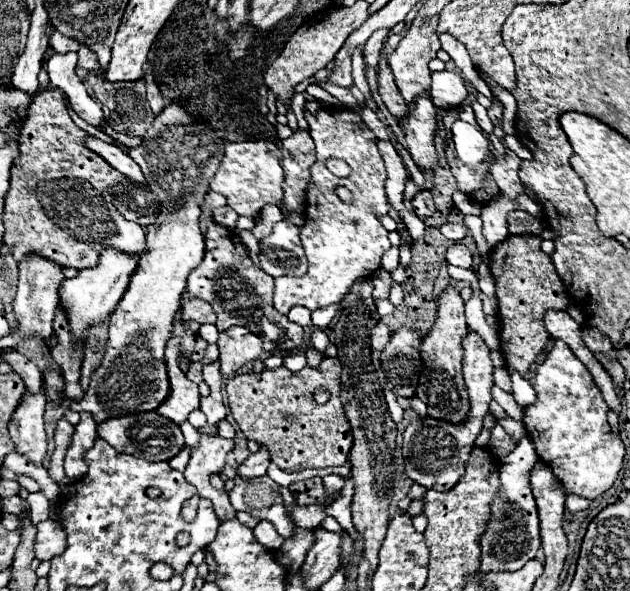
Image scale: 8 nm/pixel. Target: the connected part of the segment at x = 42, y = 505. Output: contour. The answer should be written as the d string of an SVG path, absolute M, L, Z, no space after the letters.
M30 493L26 501L30 505L30 519L32 519L34 525L38 525L40 521L46 521L48 519L50 501L44 497L44 493Z

